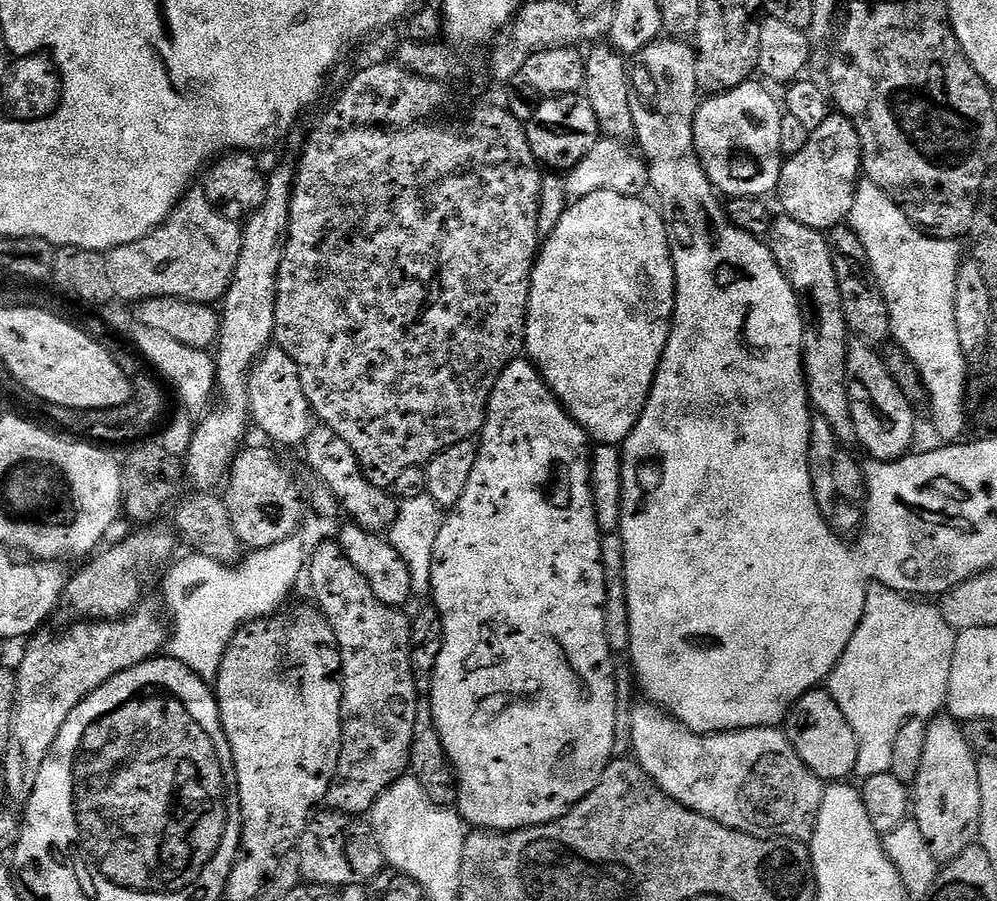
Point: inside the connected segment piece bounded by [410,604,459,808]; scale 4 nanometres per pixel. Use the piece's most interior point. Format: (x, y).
(429, 763)

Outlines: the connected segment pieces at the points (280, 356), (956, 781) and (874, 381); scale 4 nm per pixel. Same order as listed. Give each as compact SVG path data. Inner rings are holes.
M279 346L269 347L268 351L252 368L252 377L248 387L250 394L250 420L256 424L276 444L303 445L314 425L314 413L298 374L298 366L284 349ZM276 443L276 444L275 444Z
M941 714L927 727L921 769L914 783L914 819L937 861L947 862L973 847L980 834L978 756L968 744L965 729L951 716Z
M851 339L847 350L847 374L849 381L858 384L867 394L852 392L850 396L851 418L857 443L879 463L898 460L911 451L916 432L916 416L901 386L880 358L873 345Z

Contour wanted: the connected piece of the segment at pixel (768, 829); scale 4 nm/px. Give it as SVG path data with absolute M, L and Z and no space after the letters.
M644 702L632 712L632 752L640 769L669 798L722 826L763 840L811 841L825 785L804 765L802 758L798 758L794 746L779 727L701 734L679 724L664 709Z

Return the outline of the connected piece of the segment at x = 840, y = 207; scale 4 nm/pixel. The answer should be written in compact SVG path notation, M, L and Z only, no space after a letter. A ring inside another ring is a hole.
M830 114L822 126L818 126L807 137L808 141L783 161L780 169L780 181L775 195L780 196L783 215L790 217L794 222L802 222L802 226L810 226L815 232L831 233L831 228L843 225L848 219L850 210L854 206L856 186L862 179L862 165L860 163L860 139L858 130L845 116Z

